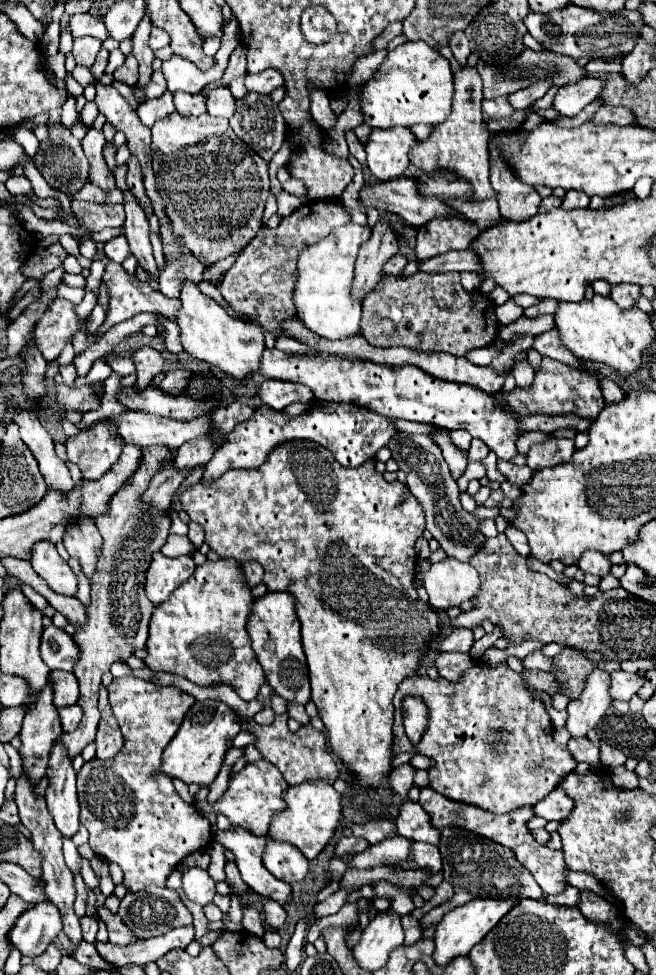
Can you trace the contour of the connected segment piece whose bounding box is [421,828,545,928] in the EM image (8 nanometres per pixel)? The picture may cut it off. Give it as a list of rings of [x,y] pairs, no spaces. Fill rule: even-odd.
[[[443,828],[439,838],[439,852],[443,856],[443,878],[455,888],[455,896],[431,910],[429,914],[425,914],[421,918],[421,926],[425,928],[431,922],[439,922],[439,918],[455,908],[461,906],[465,902],[469,902],[471,898],[509,898],[509,900],[517,900],[517,898],[533,898],[533,900],[541,900],[545,896],[545,892],[539,888],[539,884],[535,884],[533,876],[517,862],[515,854],[509,848],[503,848],[501,844],[495,844],[491,840],[487,840],[485,836],[477,836],[475,832],[467,832],[461,828]]]

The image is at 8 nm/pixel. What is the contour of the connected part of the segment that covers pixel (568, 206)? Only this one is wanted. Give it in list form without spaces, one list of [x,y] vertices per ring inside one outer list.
[[[567,192],[561,208],[565,210],[573,210],[573,208],[587,208],[589,206],[589,196],[583,194],[583,192]]]

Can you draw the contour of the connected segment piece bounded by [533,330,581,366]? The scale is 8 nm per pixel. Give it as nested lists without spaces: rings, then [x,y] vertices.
[[[549,330],[545,334],[539,334],[533,342],[533,348],[541,354],[541,356],[549,356],[553,360],[559,360],[559,362],[565,362],[569,366],[581,366],[581,362],[571,354],[567,352],[565,348],[561,348],[561,340],[559,340],[559,334]]]

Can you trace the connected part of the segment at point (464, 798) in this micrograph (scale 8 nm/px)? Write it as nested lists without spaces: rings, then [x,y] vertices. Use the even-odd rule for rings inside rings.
[[[483,658],[473,660],[473,666],[457,682],[441,676],[431,680],[427,674],[409,676],[399,684],[393,698],[395,754],[417,752],[431,758],[429,786],[455,802],[473,804],[493,814],[533,806],[577,766],[567,746],[555,744],[551,718],[533,692],[555,696],[559,682],[541,670],[515,672],[507,664],[491,666]],[[407,694],[419,694],[431,710],[429,728],[417,746],[403,732],[401,698]]]

